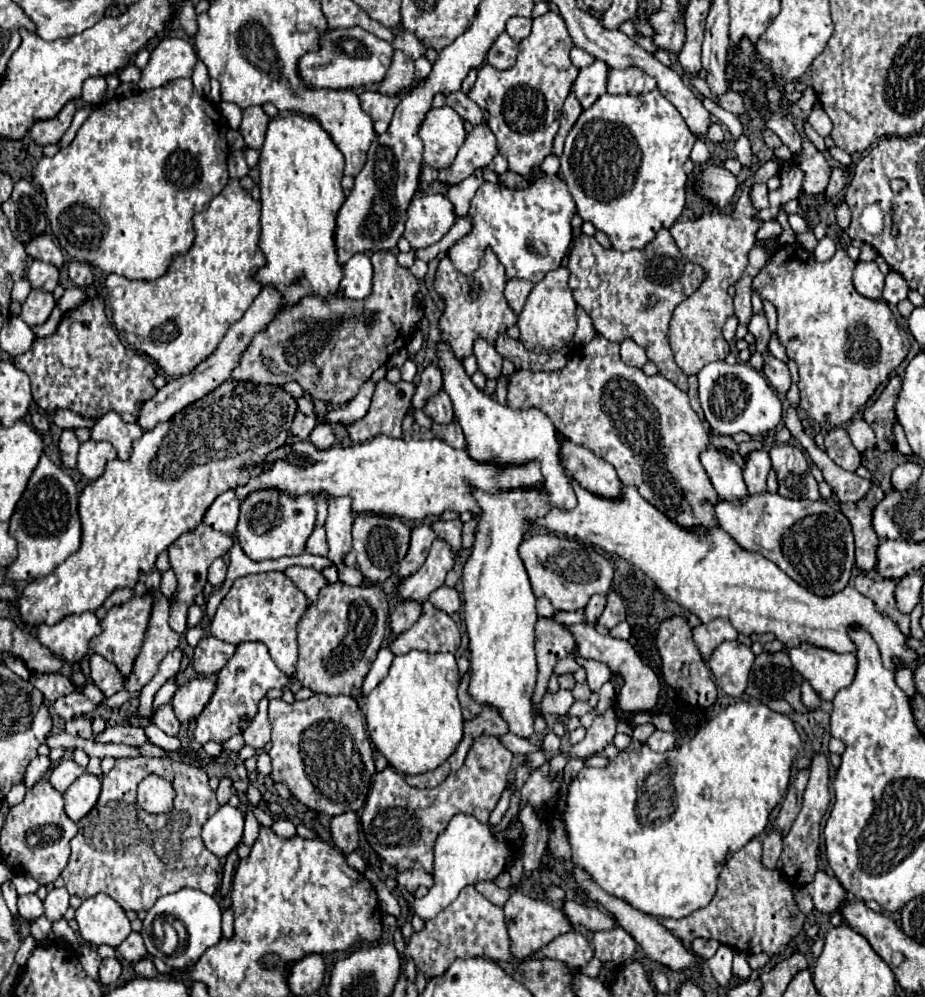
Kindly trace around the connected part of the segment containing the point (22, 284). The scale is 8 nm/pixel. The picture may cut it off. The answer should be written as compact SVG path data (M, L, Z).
M22 278L22 280L18 280L16 284L14 284L14 288L12 288L12 300L26 300L28 298L28 294L30 294L30 284L28 284L28 280L26 278Z

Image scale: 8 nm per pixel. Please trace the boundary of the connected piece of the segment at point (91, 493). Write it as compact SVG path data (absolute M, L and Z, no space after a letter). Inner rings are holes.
M226 380L208 396L196 400L172 420L158 424L154 430L144 432L142 438L132 442L132 454L128 460L112 460L106 464L104 474L90 482L80 494L80 520L82 520L82 546L54 572L54 584L46 584L46 576L32 580L20 596L20 616L28 624L56 624L70 614L94 612L116 588L134 588L136 582L144 582L154 572L154 560L184 532L196 528L202 522L208 504L218 494L244 486L250 480L256 464L268 456L268 452L288 444L290 426L298 412L298 404L292 394L272 384L240 384Z

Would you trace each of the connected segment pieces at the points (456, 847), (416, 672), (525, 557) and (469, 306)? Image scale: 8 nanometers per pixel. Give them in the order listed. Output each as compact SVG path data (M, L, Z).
M456 814L448 828L436 838L434 846L434 870L432 870L432 880L434 886L424 898L414 898L410 902L410 908L422 918L430 920L434 918L440 910L444 910L450 902L454 902L464 886L482 882L482 880L494 880L500 872L504 872L506 858L512 854L508 842L498 842L494 836L482 834L482 822L476 820L474 816L468 814Z
M408 652L396 656L388 676L364 698L365 722L372 744L404 774L438 768L462 738L462 712L456 698L458 668L452 654Z
M552 534L526 536L520 544L520 558L526 566L534 596L546 596L558 612L574 612L584 608L592 594L606 594L612 584L612 564L594 548L588 548L576 540L558 538Z
M490 248L484 254L480 270L476 270L472 276L458 274L448 258L440 260L434 278L434 290L444 300L444 314L440 316L440 332L442 340L450 344L456 358L462 360L464 356L472 354L472 344L478 336L486 338L488 342L494 342L498 334L506 332L510 326L516 324L518 318L504 300L504 286L506 286L504 266L498 262L496 254Z

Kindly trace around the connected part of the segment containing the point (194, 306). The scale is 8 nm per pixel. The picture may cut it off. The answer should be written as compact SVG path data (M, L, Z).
M230 180L230 182L226 184L226 188L210 202L208 210L198 212L198 214L194 216L194 232L196 232L196 238L194 238L192 248L190 248L184 256L180 256L180 258L176 258L176 260L172 262L172 266L170 266L170 270L168 270L166 276L162 276L162 278L158 278L158 280L152 280L152 282L126 280L124 276L118 276L118 274L110 274L110 276L106 278L106 290L108 290L110 306L112 306L112 320L114 320L114 326L116 326L118 334L120 334L128 344L138 346L138 350L144 350L144 348L146 348L146 350L148 350L148 356L154 358L156 364L158 364L158 366L166 372L166 376L170 376L170 378L178 378L178 376L188 374L188 372L194 370L204 358L208 358L208 356L214 352L214 348L218 346L218 342L224 338L228 326L230 326L232 322L236 322L236 320L242 318L242 314L248 310L248 306L254 302L254 298L256 298L256 296L260 294L260 290L262 290L260 282L254 280L256 272L266 264L266 258L264 258L264 254L262 254L262 250L260 250L260 246L258 246L258 240L260 240L260 204L258 204L248 192L244 192L244 190L240 188L238 180Z

